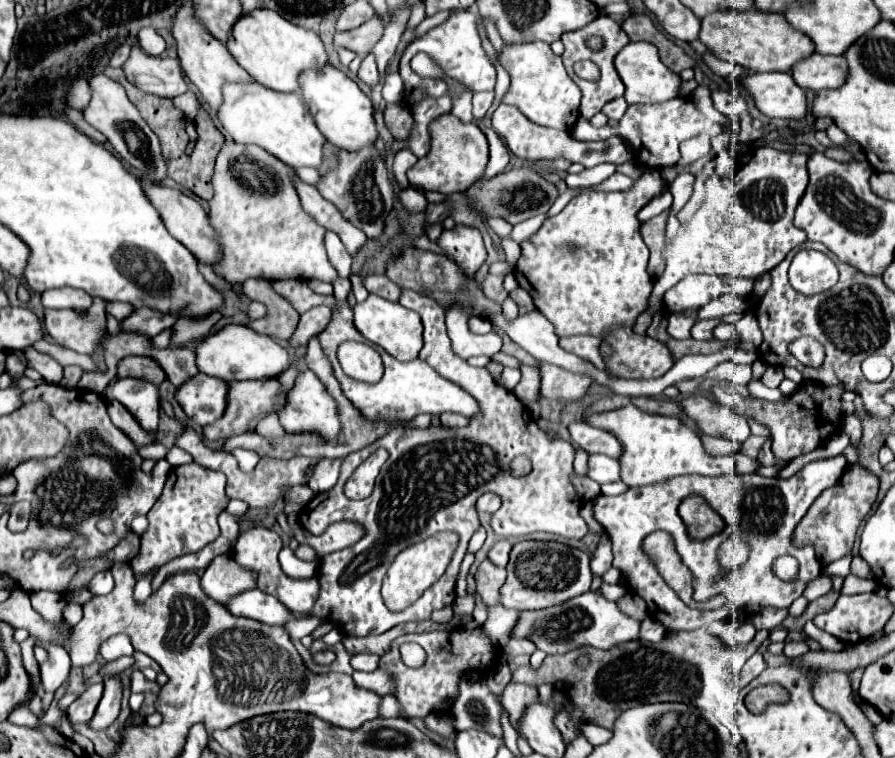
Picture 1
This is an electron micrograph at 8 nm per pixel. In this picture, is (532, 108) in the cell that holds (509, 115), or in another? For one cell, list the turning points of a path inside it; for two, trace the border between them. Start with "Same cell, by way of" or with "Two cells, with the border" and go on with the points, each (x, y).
Two cells, with the border (502, 104), (516, 106), (529, 120), (531, 120), (531, 122), (534, 122), (539, 126), (554, 128), (557, 130), (566, 130), (567, 132), (570, 132)

